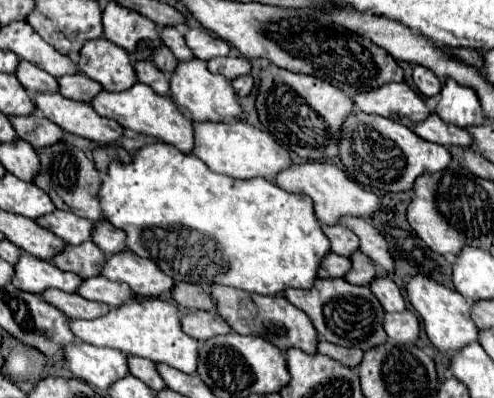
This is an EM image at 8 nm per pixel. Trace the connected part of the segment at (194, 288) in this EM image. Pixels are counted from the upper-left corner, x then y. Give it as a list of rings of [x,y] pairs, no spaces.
[[[177,283],[173,287],[173,299],[187,309],[201,309],[201,311],[215,311],[215,301],[209,293],[209,289],[203,289],[199,285],[189,283]]]

